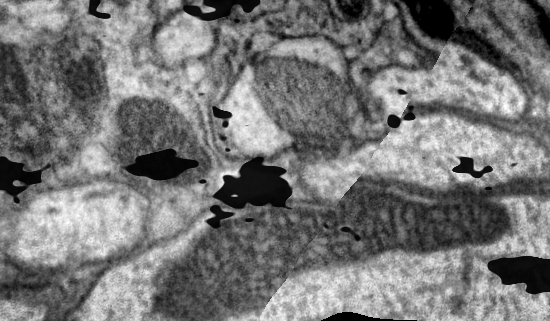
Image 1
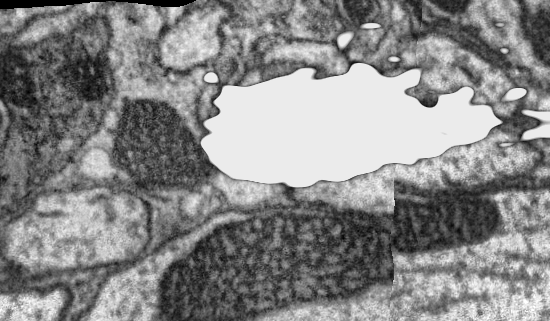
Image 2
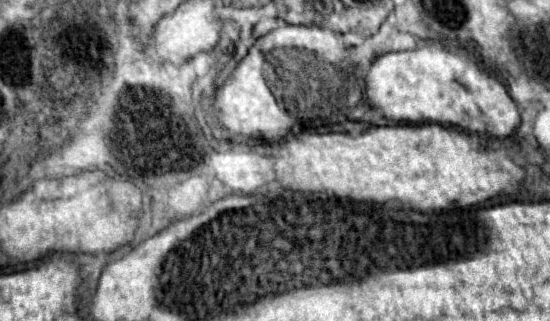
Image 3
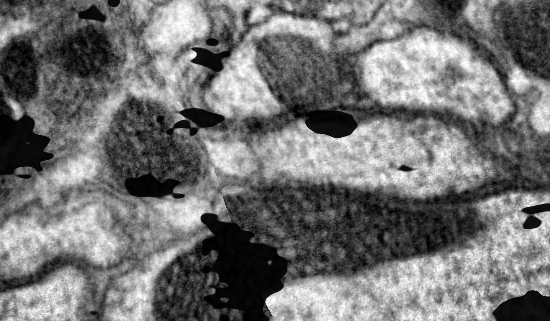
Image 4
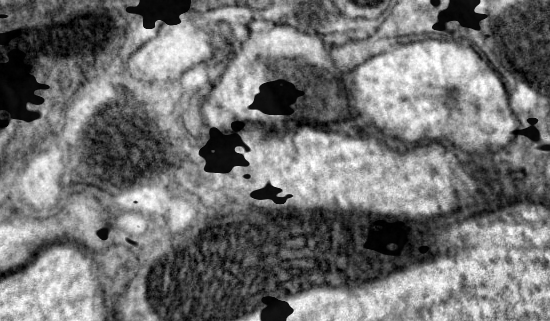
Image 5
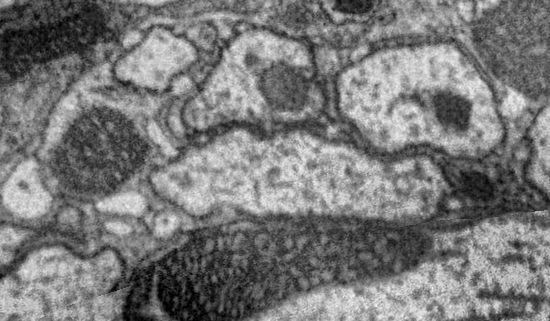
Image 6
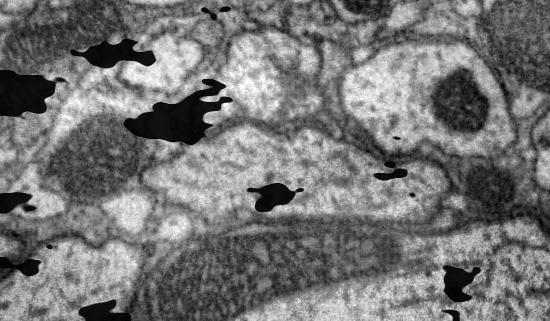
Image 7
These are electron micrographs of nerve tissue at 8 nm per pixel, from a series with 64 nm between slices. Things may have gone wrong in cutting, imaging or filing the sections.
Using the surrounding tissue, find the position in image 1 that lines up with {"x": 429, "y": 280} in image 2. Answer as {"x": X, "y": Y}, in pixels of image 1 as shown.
{"x": 436, "y": 283}

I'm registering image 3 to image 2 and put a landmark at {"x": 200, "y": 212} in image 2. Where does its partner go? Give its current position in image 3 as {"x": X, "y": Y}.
{"x": 202, "y": 195}

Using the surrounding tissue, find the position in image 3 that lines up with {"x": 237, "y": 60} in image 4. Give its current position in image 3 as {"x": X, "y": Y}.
{"x": 242, "y": 73}

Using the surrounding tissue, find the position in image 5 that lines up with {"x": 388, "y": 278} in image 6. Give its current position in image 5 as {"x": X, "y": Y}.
{"x": 377, "y": 281}

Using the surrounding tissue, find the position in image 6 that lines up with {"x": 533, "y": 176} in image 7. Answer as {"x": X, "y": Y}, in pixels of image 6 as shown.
{"x": 522, "y": 179}

